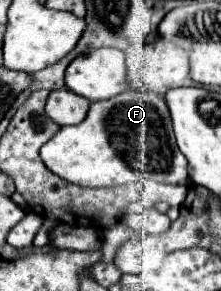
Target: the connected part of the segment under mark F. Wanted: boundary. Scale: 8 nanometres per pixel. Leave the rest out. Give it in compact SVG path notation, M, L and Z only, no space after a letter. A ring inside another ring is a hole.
M132 89L92 103L86 119L78 125L62 127L40 149L40 155L52 173L80 187L112 187L138 181L140 177L178 185L188 177L186 157L176 145L166 101L154 93ZM148 159L150 163L144 163Z

